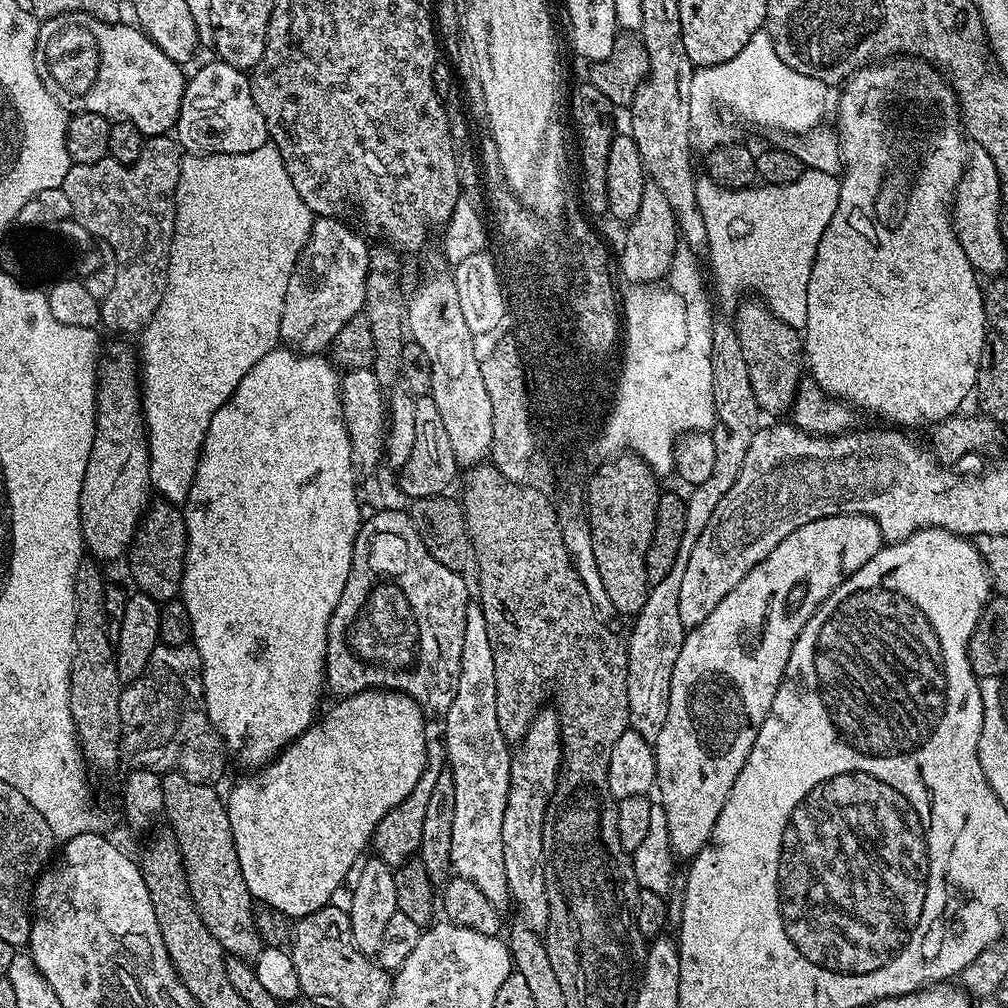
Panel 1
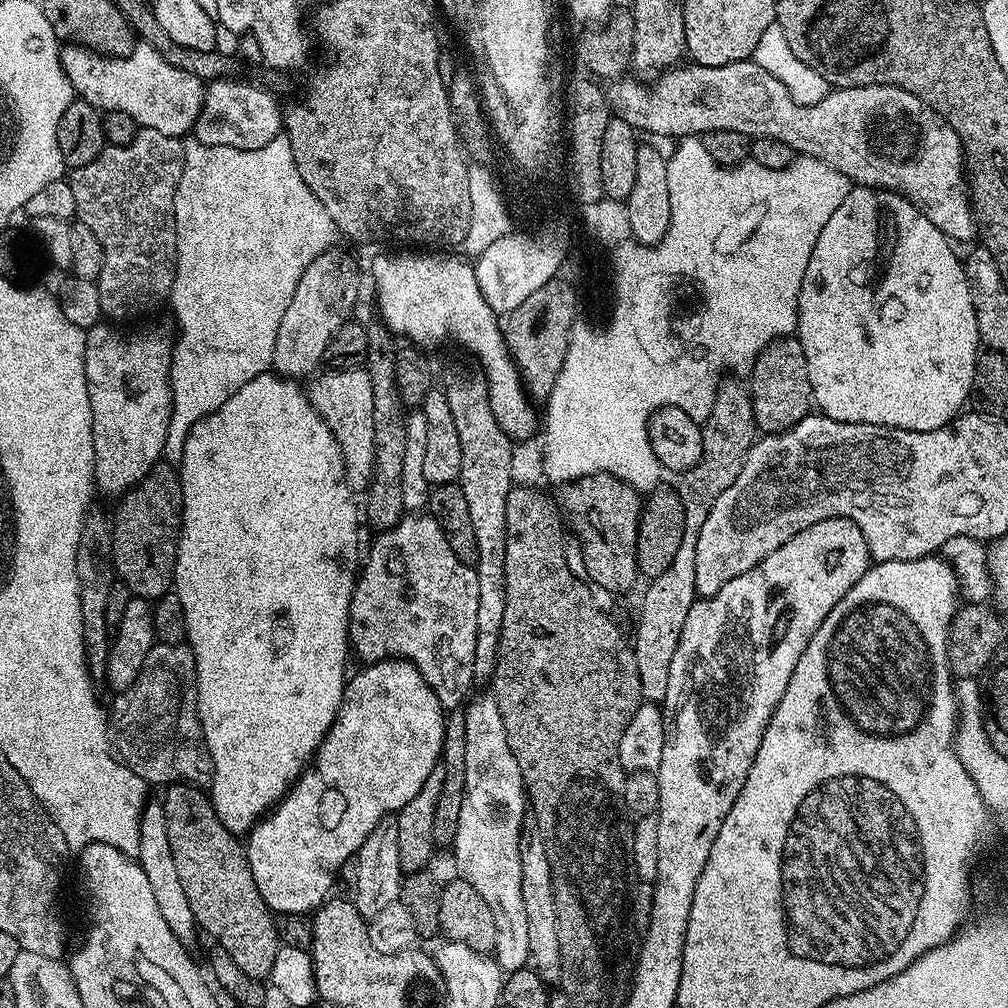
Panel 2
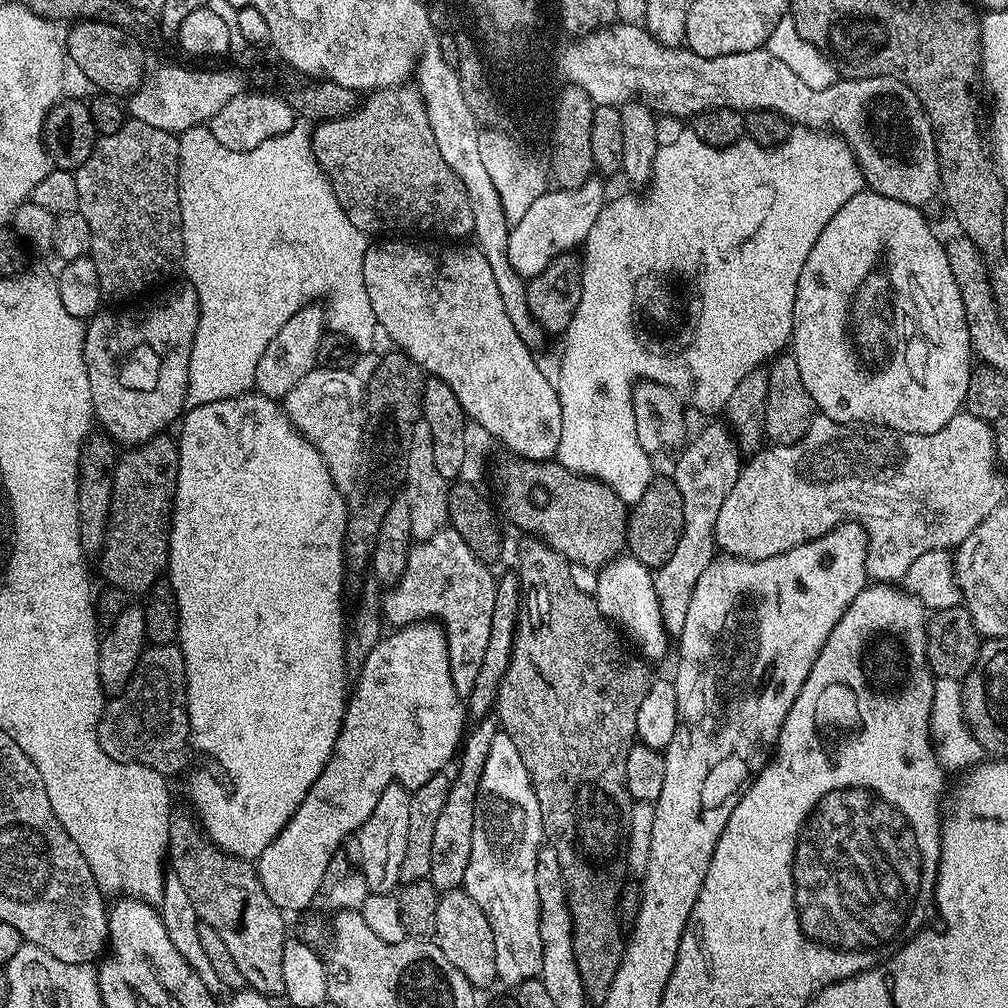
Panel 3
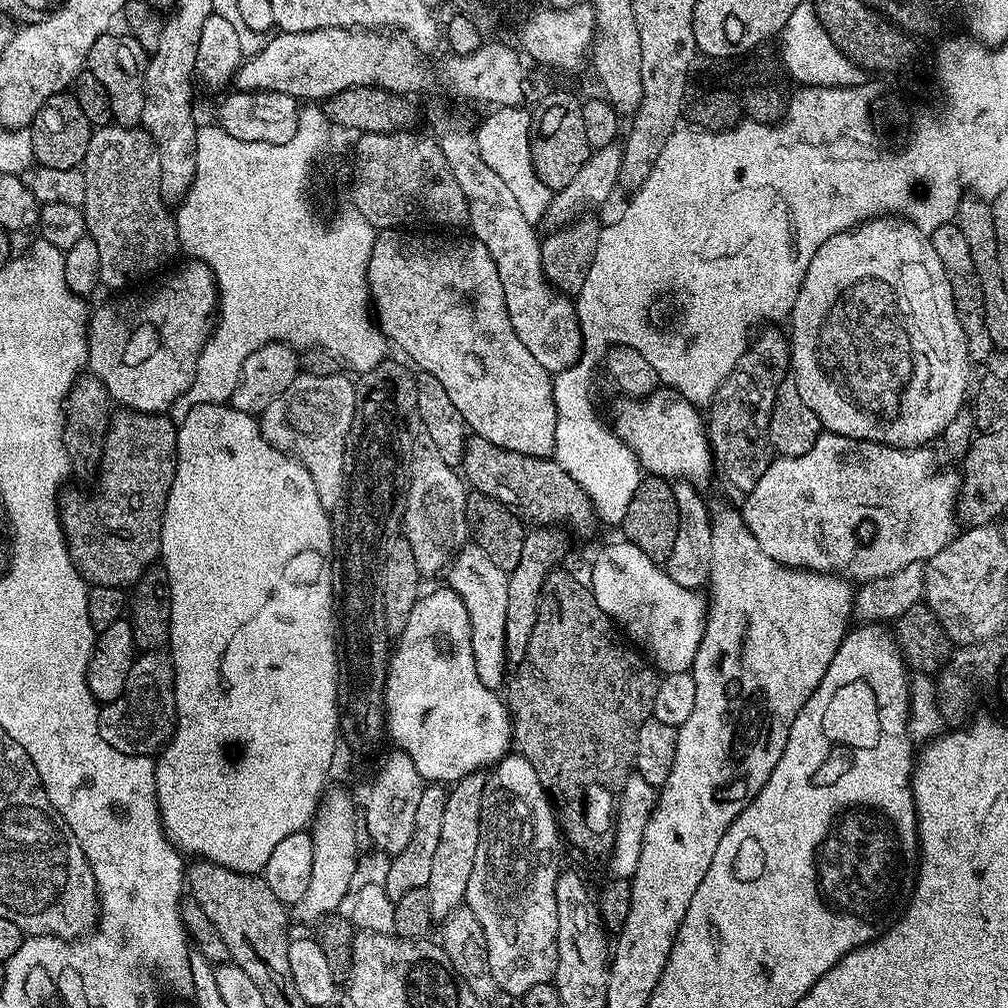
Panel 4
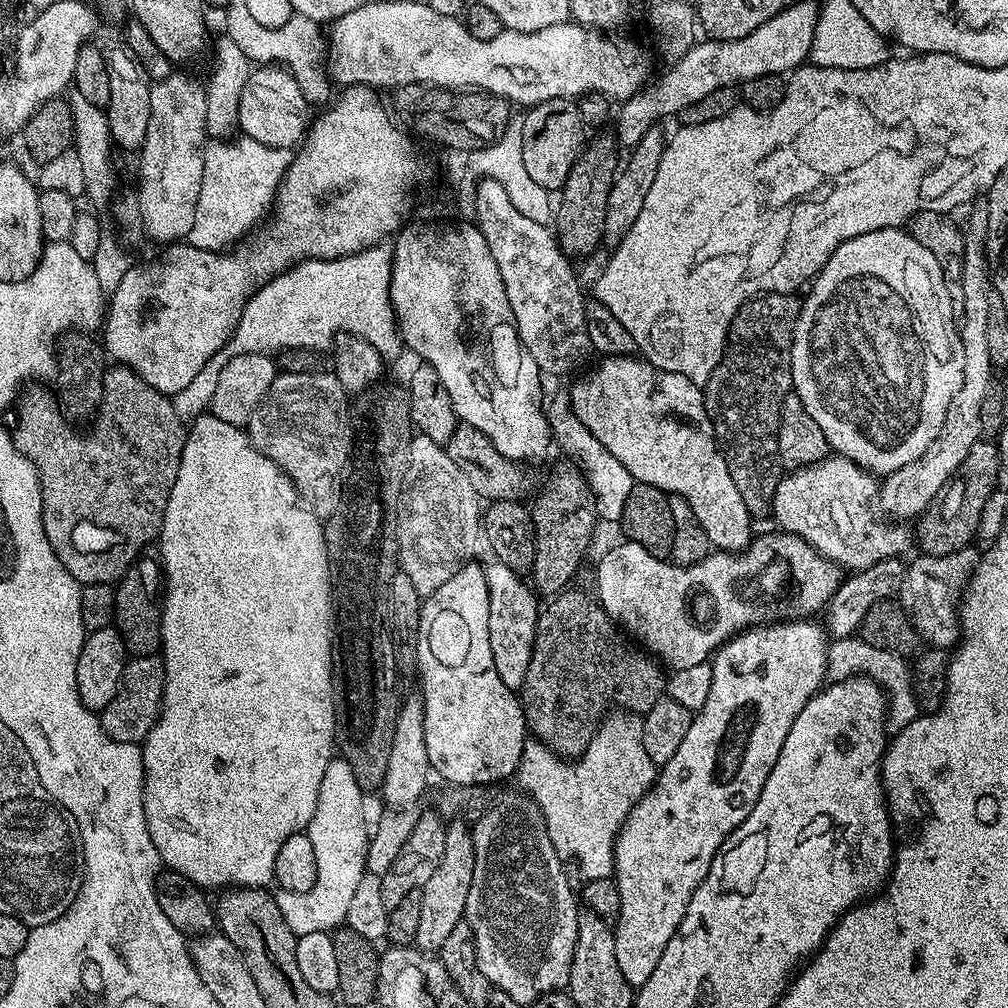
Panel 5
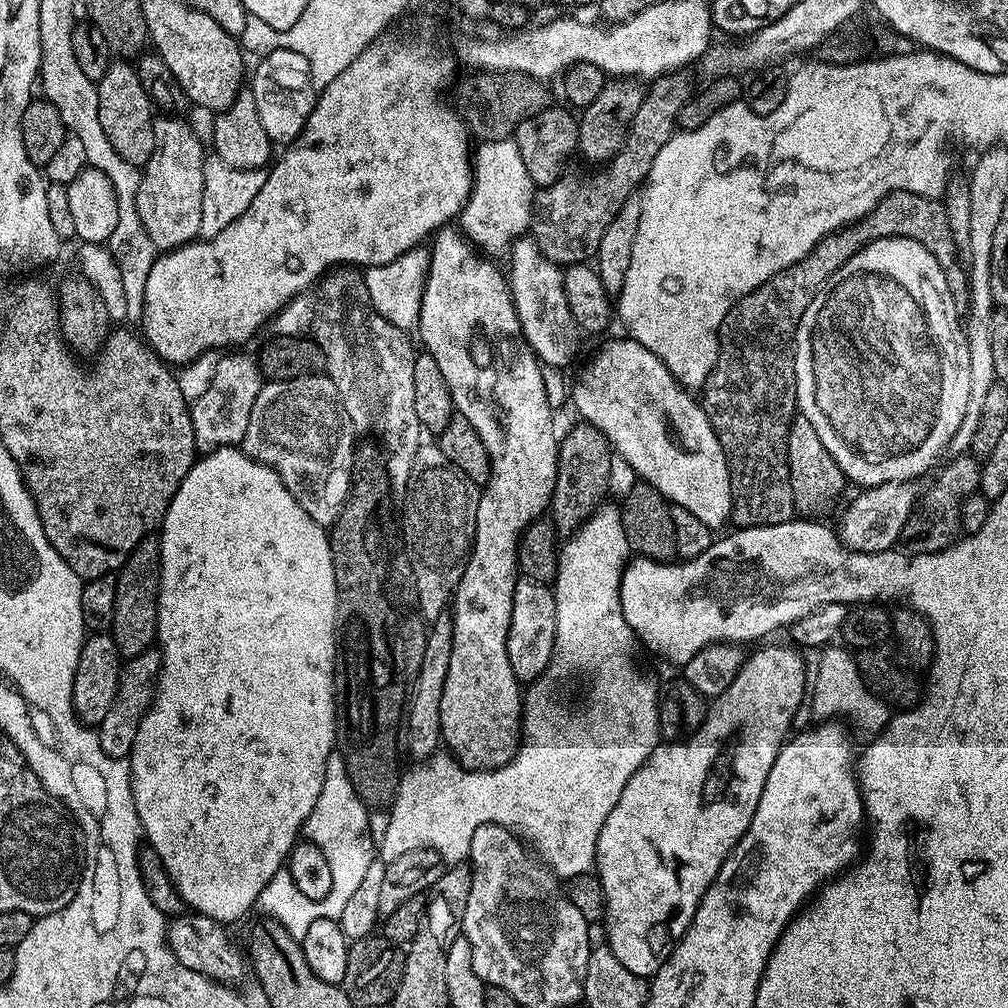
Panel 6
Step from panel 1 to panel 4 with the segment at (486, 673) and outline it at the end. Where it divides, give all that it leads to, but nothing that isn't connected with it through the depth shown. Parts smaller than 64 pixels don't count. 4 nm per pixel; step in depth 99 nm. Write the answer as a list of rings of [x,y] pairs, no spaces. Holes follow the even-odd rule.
[[[509,754],[495,765],[482,794],[478,854],[474,854],[474,870],[470,882],[466,882],[464,904],[474,910],[478,922],[482,922],[497,989],[519,998],[534,986],[549,983],[555,977],[558,962],[558,902],[554,898],[554,886],[562,871],[562,865],[556,861],[560,856],[562,836],[551,803],[544,783],[524,756]]]

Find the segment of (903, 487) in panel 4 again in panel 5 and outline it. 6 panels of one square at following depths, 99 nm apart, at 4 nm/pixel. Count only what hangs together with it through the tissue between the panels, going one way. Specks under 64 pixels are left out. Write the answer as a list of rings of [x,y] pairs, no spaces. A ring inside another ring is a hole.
[[[832,454],[816,464],[807,464],[791,474],[781,475],[776,493],[772,495],[770,516],[780,523],[777,525],[783,531],[802,537],[841,569],[859,570],[883,560],[903,557],[908,543],[911,545],[914,540],[913,533],[909,529],[907,532],[906,527],[876,520],[873,504],[877,496],[878,480],[873,473],[858,467],[848,456]]]

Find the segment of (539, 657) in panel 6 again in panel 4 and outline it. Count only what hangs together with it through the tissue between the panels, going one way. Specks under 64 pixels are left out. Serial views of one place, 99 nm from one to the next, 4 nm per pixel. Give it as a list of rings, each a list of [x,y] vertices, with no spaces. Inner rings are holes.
[[[465,543],[452,558],[447,569],[447,587],[462,598],[472,627],[472,653],[476,656],[478,678],[487,688],[496,690],[505,683],[506,672],[506,600],[508,598],[508,573],[503,572],[476,544]]]

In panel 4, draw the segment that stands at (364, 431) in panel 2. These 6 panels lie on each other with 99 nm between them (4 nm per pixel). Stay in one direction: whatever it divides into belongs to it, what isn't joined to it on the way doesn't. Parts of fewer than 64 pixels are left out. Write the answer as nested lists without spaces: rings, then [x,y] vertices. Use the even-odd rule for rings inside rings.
[[[297,374],[294,382],[282,390],[282,394],[272,397],[270,406],[259,413],[260,432],[273,444],[279,452],[286,456],[294,456],[306,466],[310,478],[314,478],[314,490],[318,490],[318,498],[322,506],[329,510],[336,507],[344,499],[344,455],[350,452],[350,437],[353,435],[352,423],[356,421],[356,385],[344,374],[335,376],[309,376]]]

